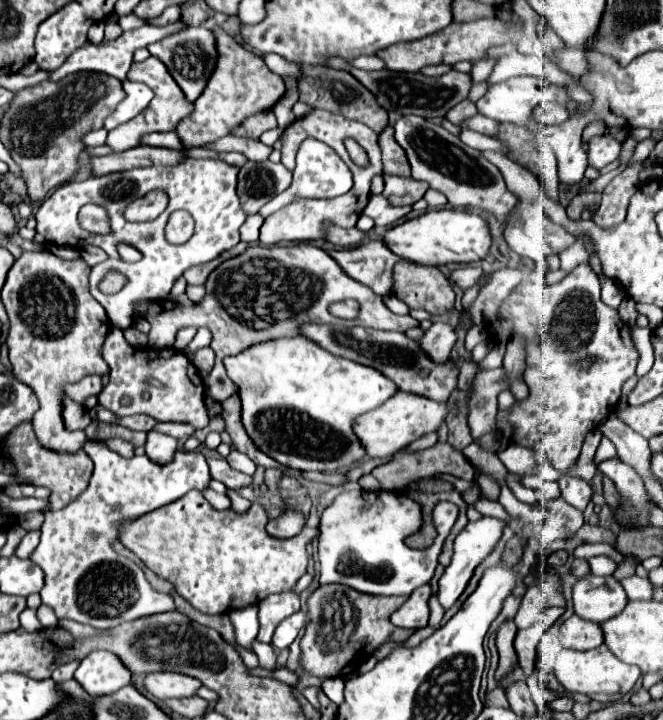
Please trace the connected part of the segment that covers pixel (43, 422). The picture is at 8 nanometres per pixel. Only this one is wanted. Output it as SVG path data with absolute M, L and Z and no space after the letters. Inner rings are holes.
M48 250L42 252L24 252L14 266L8 272L8 280L2 288L2 302L8 314L8 336L6 346L10 350L10 364L14 368L14 376L30 386L34 394L40 400L40 410L34 414L34 432L44 446L64 452L78 452L80 442L84 442L84 432L70 432L64 426L62 420L62 398L64 398L64 386L74 384L82 380L88 374L108 374L108 364L102 358L102 346L110 332L110 320L104 312L104 308L92 298L88 290L88 274L90 266L78 258L72 262L66 262L58 256L54 256Z

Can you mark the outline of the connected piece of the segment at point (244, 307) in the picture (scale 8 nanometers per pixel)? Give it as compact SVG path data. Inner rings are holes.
M294 244L286 248L266 248L266 246L248 246L240 256L222 262L206 282L206 296L200 304L190 308L176 302L158 300L150 302L146 312L150 322L148 344L152 348L170 348L176 340L176 332L182 326L206 326L212 330L212 350L216 352L216 364L206 378L206 392L212 398L230 398L236 394L236 384L226 376L222 360L232 354L240 354L252 344L300 336L302 326L308 322L314 324L342 324L342 326L364 326L374 330L394 330L406 332L408 328L418 326L418 320L410 316L392 314L380 296L348 274L330 258L328 252L312 244ZM354 298L360 304L360 314L354 320L340 320L328 312L332 302Z

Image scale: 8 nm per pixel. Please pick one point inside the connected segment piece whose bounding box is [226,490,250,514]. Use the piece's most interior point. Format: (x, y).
(241, 504)

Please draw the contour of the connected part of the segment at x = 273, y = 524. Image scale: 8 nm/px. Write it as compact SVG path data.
M288 510L288 514L280 514L278 518L274 518L266 524L268 534L272 538L280 538L280 540L294 538L296 534L302 532L302 528L304 528L304 516L294 510Z

